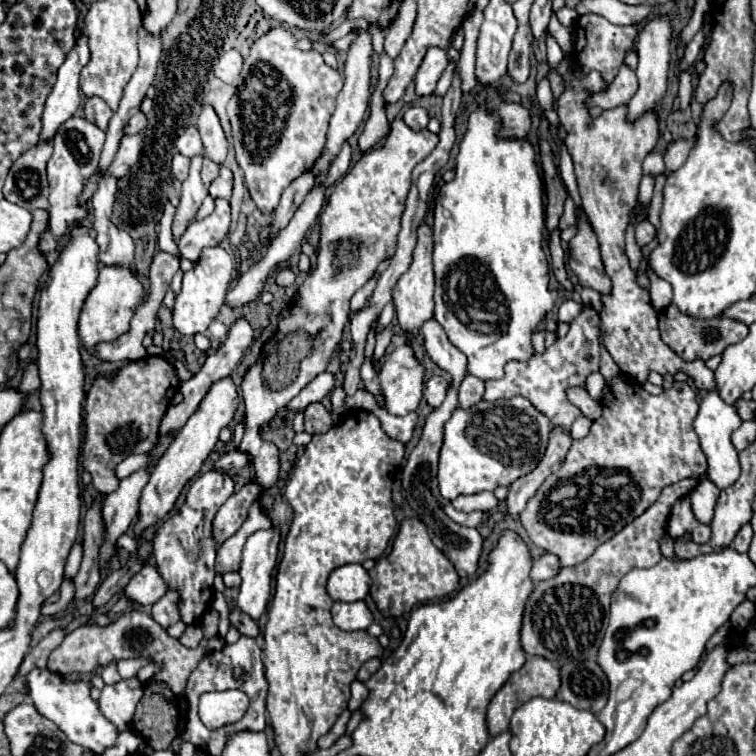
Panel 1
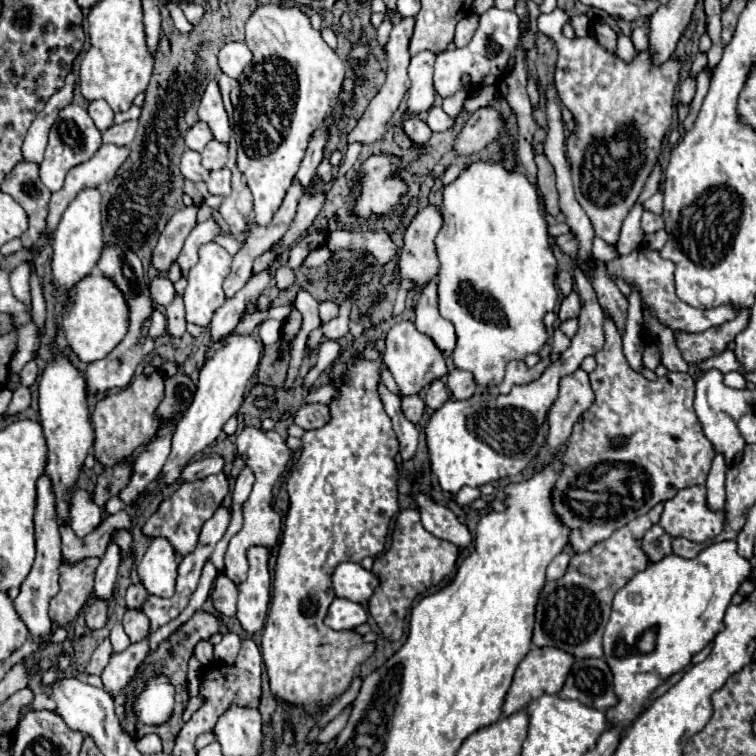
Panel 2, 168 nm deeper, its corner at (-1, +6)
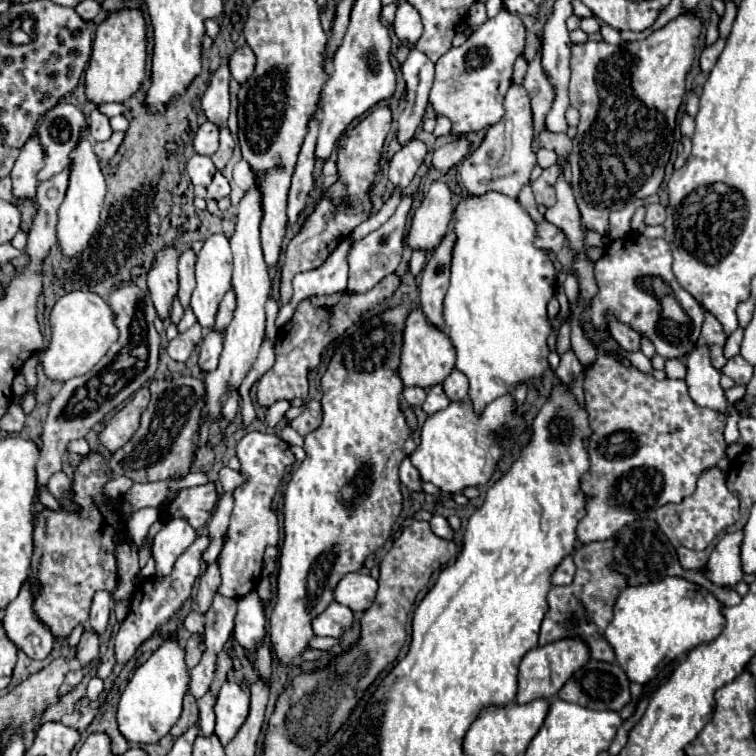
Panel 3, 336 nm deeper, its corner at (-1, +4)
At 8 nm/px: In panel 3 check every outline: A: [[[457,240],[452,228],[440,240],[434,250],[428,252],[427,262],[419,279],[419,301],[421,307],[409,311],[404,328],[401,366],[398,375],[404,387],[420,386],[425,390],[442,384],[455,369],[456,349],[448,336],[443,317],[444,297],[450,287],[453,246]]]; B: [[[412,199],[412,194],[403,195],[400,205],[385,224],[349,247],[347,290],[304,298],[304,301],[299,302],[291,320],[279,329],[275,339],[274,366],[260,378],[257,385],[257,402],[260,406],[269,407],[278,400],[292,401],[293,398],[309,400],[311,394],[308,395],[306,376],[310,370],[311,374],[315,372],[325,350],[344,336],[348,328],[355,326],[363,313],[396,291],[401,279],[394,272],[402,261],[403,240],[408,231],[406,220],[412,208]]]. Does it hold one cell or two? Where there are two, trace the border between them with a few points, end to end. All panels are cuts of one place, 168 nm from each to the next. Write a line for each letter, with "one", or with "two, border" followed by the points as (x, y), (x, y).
A: two, border (421, 307), (420, 309), (433, 325), (445, 330)
B: two, border (393, 273), (384, 276), (365, 292), (349, 292), (347, 288)

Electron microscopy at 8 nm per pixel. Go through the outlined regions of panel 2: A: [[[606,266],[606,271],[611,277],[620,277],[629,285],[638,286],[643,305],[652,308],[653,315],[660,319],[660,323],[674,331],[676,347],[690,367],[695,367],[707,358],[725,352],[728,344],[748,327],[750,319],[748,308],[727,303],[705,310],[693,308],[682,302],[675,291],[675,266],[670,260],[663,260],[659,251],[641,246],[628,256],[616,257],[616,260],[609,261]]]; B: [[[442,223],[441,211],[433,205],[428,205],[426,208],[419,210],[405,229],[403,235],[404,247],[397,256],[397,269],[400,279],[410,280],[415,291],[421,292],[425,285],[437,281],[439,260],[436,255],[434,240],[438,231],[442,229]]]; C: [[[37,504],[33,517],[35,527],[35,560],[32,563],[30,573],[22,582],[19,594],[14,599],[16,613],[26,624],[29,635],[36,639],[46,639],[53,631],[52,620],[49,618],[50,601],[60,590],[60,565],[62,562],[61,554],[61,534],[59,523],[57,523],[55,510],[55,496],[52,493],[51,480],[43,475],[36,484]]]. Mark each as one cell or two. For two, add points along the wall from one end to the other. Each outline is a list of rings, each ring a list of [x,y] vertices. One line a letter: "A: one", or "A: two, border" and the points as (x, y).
A: two, border (741, 307), (732, 319), (725, 321), (719, 326), (710, 326), (700, 332), (674, 331)
B: one
C: one

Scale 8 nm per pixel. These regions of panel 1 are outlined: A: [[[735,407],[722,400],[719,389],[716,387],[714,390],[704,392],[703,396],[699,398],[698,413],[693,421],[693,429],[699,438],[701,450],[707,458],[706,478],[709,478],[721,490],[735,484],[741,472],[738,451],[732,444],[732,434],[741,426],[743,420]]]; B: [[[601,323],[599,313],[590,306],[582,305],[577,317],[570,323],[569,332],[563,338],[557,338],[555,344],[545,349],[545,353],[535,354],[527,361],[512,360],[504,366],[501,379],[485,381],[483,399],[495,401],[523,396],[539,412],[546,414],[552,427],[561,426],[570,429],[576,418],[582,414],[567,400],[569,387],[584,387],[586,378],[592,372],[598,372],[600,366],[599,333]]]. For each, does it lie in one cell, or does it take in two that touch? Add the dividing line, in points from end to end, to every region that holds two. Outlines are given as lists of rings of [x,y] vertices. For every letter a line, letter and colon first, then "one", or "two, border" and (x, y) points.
A: one
B: one

